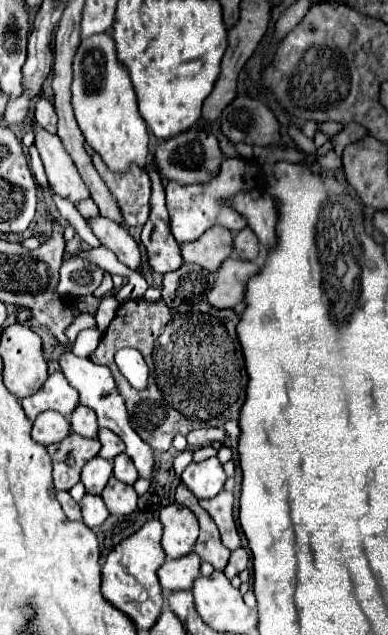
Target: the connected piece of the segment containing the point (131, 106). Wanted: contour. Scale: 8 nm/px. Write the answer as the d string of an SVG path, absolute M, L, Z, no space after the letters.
M109 33L81 39L73 59L73 109L85 141L113 171L125 171L129 163L145 167L147 159L147 125L137 109L137 97L127 69L117 59L115 41Z

